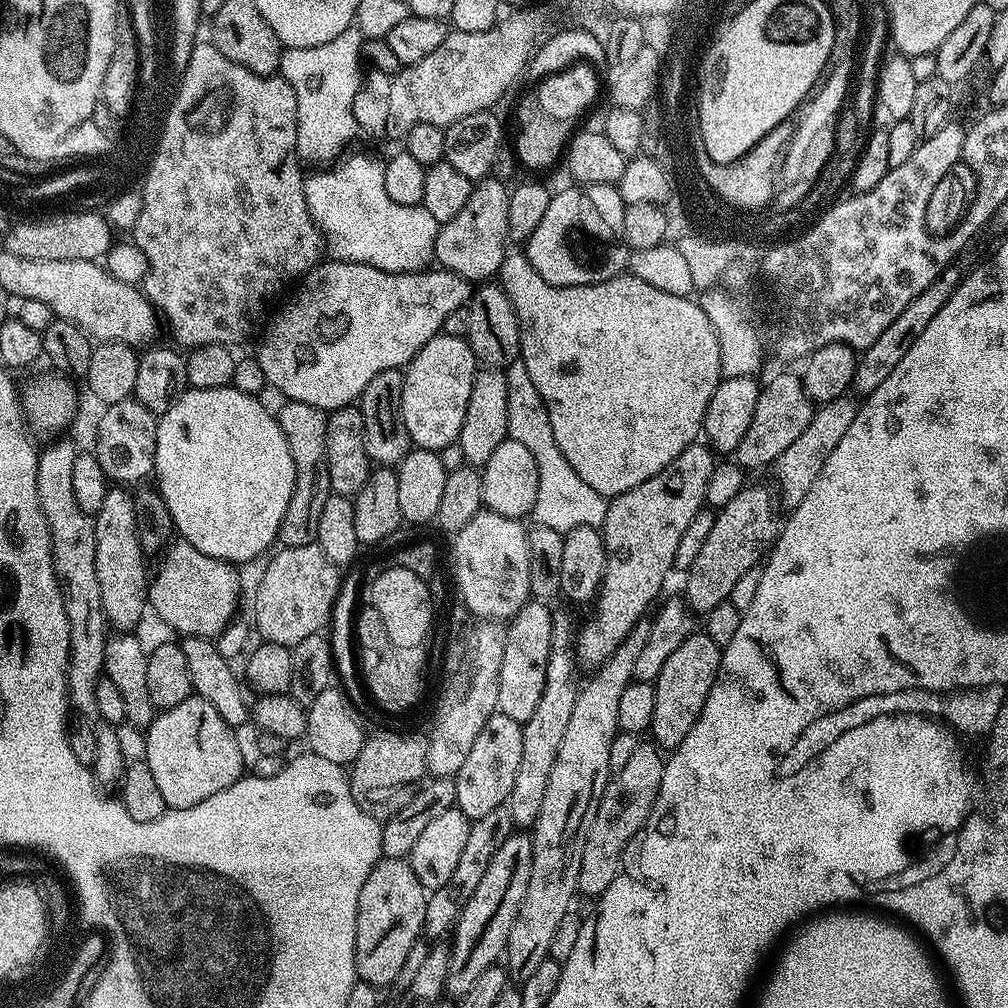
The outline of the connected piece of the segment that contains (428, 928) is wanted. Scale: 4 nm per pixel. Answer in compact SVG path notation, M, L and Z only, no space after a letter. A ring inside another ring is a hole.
M505 806L498 810L490 810L490 814L485 814L482 818L471 821L470 835L466 837L466 852L455 868L454 874L450 877L450 882L441 888L433 888L428 892L426 902L426 918L424 919L423 935L436 936L432 938L444 938L456 927L456 920L462 914L466 902L470 902L470 894L478 890L478 882L482 882L482 874L486 874L486 866L490 862L492 853L506 842L508 836L513 835L514 825L510 818L510 810ZM476 852L484 852L479 856Z

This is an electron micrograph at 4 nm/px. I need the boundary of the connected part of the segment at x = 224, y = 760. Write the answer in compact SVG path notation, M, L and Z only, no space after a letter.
M195 694L178 702L178 706L157 711L143 736L142 758L150 766L150 774L154 774L158 790L166 802L166 809L186 810L190 806L198 806L198 802L206 802L210 794L218 794L235 780L241 779L246 768L246 760L244 764L240 744L236 741L237 733L226 722L222 722L222 714L218 714L218 710L210 706L210 702Z

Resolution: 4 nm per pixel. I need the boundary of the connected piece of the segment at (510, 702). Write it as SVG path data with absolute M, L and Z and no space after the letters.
M535 598L529 599L523 610L506 624L506 654L502 658L502 670L498 674L498 711L506 718L526 721L542 698L542 686L546 682L546 666L550 658L550 622L553 609Z

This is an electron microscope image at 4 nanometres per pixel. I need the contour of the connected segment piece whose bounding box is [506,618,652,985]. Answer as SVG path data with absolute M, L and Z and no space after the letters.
M645 618L637 622L630 634L604 660L599 668L591 673L588 681L583 681L577 691L574 711L570 714L570 723L566 725L566 735L558 742L558 758L554 758L554 770L550 770L550 782L546 782L546 795L542 797L542 810L538 810L536 823L530 829L532 838L532 865L530 866L530 886L526 886L526 898L522 898L522 906L514 918L514 926L510 926L508 946L506 949L506 971L509 981L517 985L524 984L544 960L549 959L550 942L553 941L554 930L568 912L573 911L572 899L577 899L578 866L582 866L582 846L586 846L586 830L590 830L590 822L594 822L598 802L602 798L602 790L608 784L612 767L610 766L610 742L614 742L618 731L618 701L622 698L626 686L636 679L634 665L638 663L642 646L646 646L646 638L650 634L651 619Z

